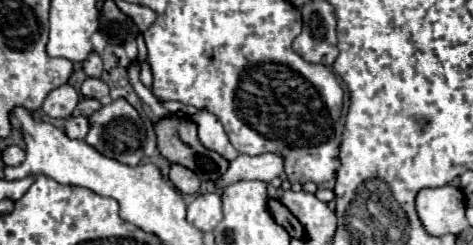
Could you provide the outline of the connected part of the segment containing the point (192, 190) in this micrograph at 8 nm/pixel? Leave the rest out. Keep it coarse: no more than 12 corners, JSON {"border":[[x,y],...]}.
{"border":[[170,164],[168,180],[182,194],[196,194],[200,178],[180,164]]}

